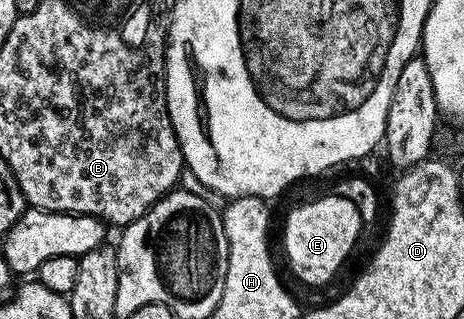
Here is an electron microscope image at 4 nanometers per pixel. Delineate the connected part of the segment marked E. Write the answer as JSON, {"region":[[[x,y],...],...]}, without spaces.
{"region":[[[331,194],[300,204],[284,220],[284,252],[292,272],[304,284],[328,284],[348,260],[362,221],[354,202]]]}

